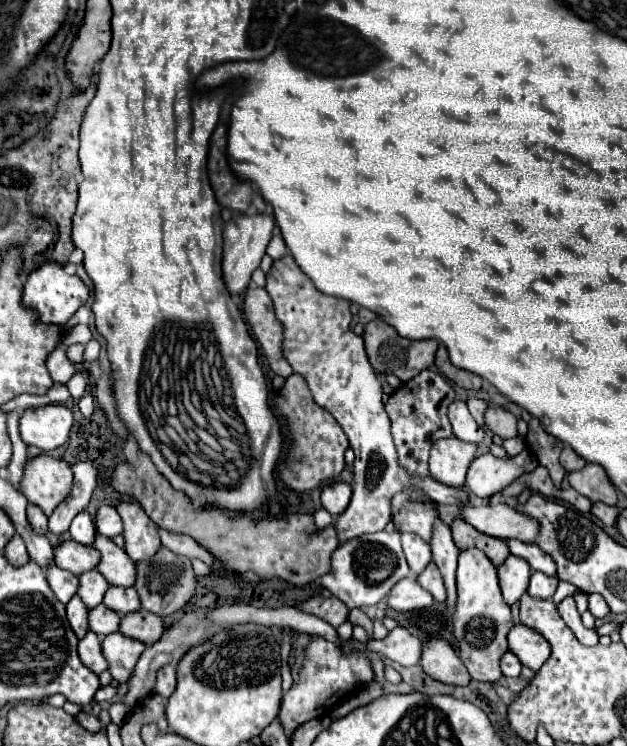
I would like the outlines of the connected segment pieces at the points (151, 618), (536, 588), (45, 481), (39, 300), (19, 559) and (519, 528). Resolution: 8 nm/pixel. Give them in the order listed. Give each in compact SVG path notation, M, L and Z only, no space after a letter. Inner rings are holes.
M134 611L122 617L120 633L138 639L144 645L154 645L164 633L164 621L160 615L148 611Z
M532 573L528 593L536 599L552 599L558 587L558 577L548 577L544 573Z
M40 455L26 463L20 491L28 503L38 505L46 515L52 515L52 511L70 495L70 489L72 469L66 461Z
M48 261L48 263L36 267L32 273L28 273L22 303L26 307L34 309L44 323L64 325L76 313L76 309L86 303L88 295L90 295L90 291L78 275L68 275L60 263Z
M16 533L14 537L12 537L12 541L4 547L4 555L6 555L6 559L12 563L12 565L26 565L28 561L30 561L30 557L28 557L28 551L26 551L26 545L24 545L24 541L22 541L22 537Z
M490 503L484 507L474 505L462 505L460 517L476 527L478 531L496 537L496 539L520 539L526 543L532 543L536 539L536 521L530 517L524 517L522 513L516 513L514 507L502 505L502 503Z

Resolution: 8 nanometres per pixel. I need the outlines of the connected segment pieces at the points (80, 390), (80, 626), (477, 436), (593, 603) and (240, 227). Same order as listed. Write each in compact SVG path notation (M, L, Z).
M82 371L82 375L78 373L76 377L72 377L72 381L68 381L68 391L74 399L80 399L84 395L84 389L86 389L86 379L88 379L88 373Z
M72 597L72 601L66 605L66 611L68 611L68 621L70 621L70 627L74 629L76 637L82 639L88 631L88 609L86 605L80 601L80 597Z
M460 399L452 401L452 405L448 407L448 417L452 423L452 431L458 439L468 443L480 443L484 439L484 431L472 419L466 401L460 401Z
M588 595L588 611L596 617L596 619L604 619L608 613L610 613L610 609L608 609L608 605L606 605L606 601L600 597L600 595Z
M240 213L232 215L232 219L224 225L224 247L222 247L222 277L224 277L224 285L228 289L228 293L232 297L240 295L248 283L250 283L250 275L254 269L260 267L260 261L266 253L266 245L272 237L272 229L274 229L274 219L272 217L264 217L260 213L256 215L244 215L240 217Z

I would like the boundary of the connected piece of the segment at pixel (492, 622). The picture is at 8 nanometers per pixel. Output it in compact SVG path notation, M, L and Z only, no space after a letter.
M478 549L462 551L460 557L458 557L456 589L458 589L458 597L456 597L456 611L454 611L454 637L458 641L458 657L462 659L462 663L466 665L470 677L474 681L498 683L498 679L502 677L500 659L508 651L507 635L514 626L514 621L510 607L502 599L502 593L500 593L500 587L498 587L498 581L496 581L496 567Z

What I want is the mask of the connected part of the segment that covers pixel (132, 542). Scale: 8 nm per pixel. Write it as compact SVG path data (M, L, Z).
M120 503L118 513L124 521L124 537L126 537L126 553L132 561L144 561L156 555L162 547L156 523L144 513L138 503Z

